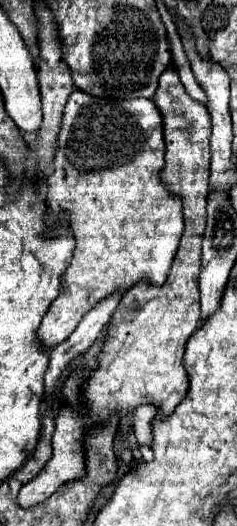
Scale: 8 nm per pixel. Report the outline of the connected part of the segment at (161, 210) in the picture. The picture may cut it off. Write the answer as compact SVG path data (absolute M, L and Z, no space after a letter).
M74 90L66 102L64 114L62 114L62 126L58 132L58 144L56 144L56 154L54 154L54 168L52 174L48 176L46 184L48 184L48 204L52 206L52 214L60 214L60 210L68 210L70 212L70 226L72 226L72 234L76 234L76 248L74 248L74 256L70 266L66 268L66 272L62 274L62 288L58 298L50 304L48 312L42 318L42 326L38 328L38 338L46 348L54 348L60 342L64 342L64 338L68 338L68 334L72 334L72 330L78 326L80 318L104 296L122 290L126 292L128 288L132 288L136 282L140 282L140 278L148 278L150 282L164 282L164 278L168 276L170 264L174 260L178 242L182 238L182 230L184 230L184 220L182 220L182 202L178 196L172 196L168 192L168 186L164 184L164 180L160 178L164 166L164 136L162 136L162 116L160 110L156 108L156 104L148 98L136 98L132 102L112 102L108 98L98 98L92 96L84 90Z

